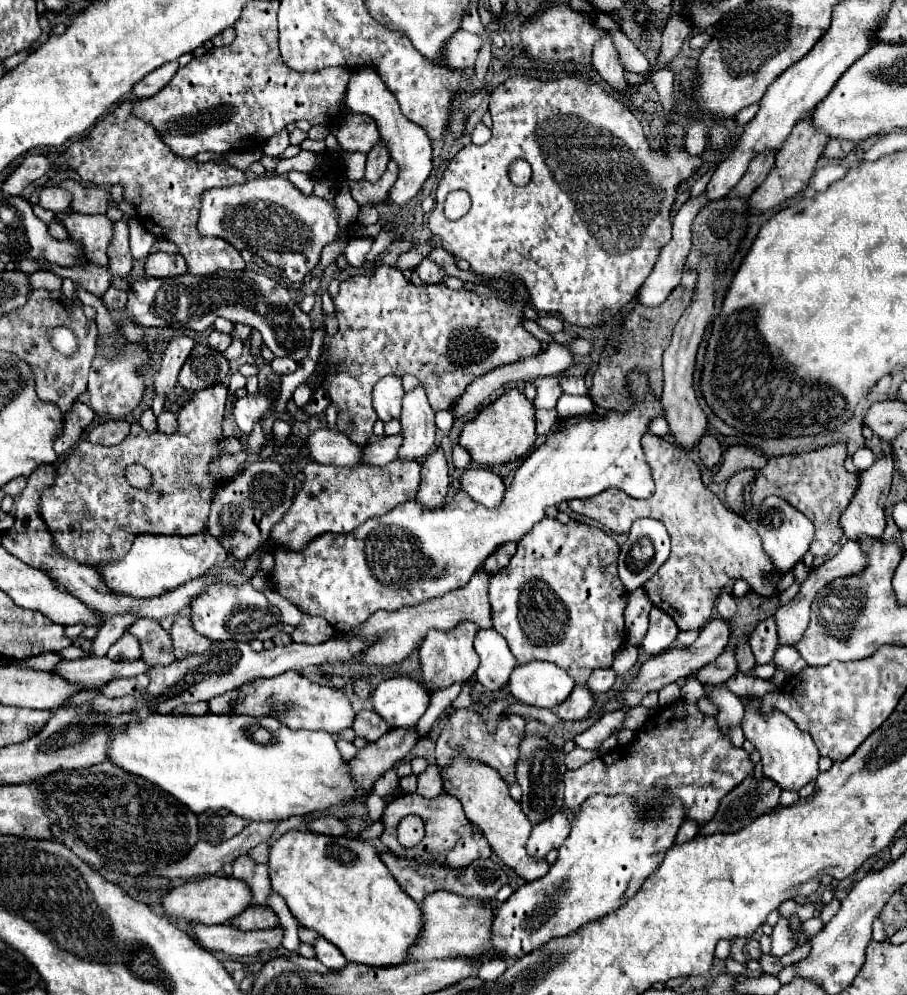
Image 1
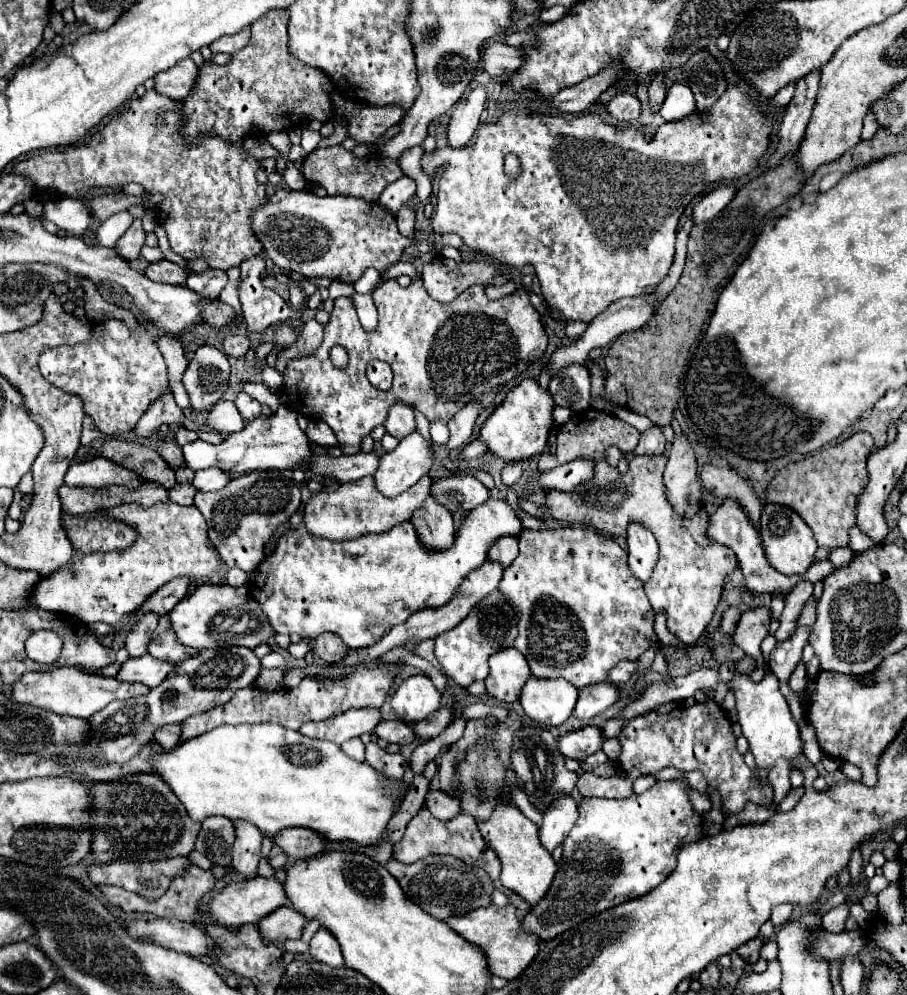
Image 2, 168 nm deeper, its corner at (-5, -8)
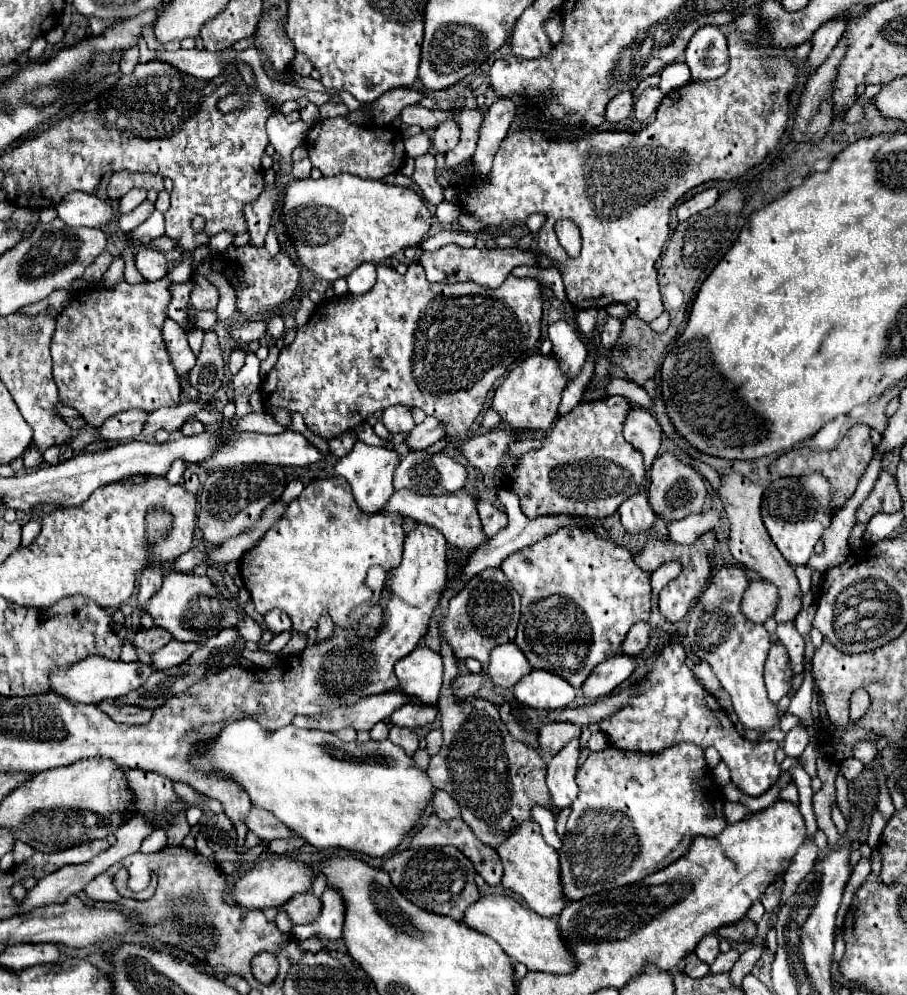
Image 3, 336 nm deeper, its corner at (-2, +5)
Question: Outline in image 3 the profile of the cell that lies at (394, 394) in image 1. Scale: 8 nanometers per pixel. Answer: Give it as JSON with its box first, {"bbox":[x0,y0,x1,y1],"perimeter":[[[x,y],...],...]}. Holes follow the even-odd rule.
{"bbox":[381,405,415,433],"perimeter":[[[393,405],[393,407],[385,409],[381,421],[389,429],[389,433],[409,433],[415,427],[411,409],[405,405]]]}

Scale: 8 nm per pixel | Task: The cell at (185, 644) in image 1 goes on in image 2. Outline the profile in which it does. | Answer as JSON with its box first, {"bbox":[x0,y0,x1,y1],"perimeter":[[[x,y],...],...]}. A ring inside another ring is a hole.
{"bbox":[148,630,198,664],"perimeter":[[[166,630],[160,636],[154,636],[150,646],[148,646],[148,652],[154,658],[164,660],[164,662],[172,662],[172,664],[180,664],[184,658],[190,658],[190,656],[198,654],[196,648],[188,648],[188,646],[180,644],[172,630]]]}

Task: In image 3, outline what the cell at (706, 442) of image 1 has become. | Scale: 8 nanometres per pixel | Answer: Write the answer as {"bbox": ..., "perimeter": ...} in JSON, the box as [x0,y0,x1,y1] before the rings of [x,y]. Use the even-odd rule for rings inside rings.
{"bbox":[721,473,801,623],"perimeter":[[[729,473],[721,479],[721,503],[725,507],[727,519],[729,519],[729,549],[731,555],[735,557],[737,563],[741,563],[743,567],[755,571],[755,575],[759,575],[761,579],[767,579],[771,583],[777,585],[781,601],[779,607],[775,611],[775,621],[777,623],[787,623],[793,621],[797,617],[797,613],[801,611],[801,589],[799,589],[799,581],[793,573],[793,567],[781,557],[781,553],[777,551],[777,547],[773,545],[763,521],[761,521],[761,513],[759,513],[759,505],[761,505],[761,495],[763,489],[761,485],[749,481],[747,477],[739,475],[739,473]]]}

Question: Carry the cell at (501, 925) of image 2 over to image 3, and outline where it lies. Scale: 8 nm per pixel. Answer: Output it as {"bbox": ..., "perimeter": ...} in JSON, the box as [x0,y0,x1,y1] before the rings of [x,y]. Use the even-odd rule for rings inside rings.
{"bbox":[465,895,575,973],"perimeter":[[[489,895],[479,899],[469,907],[469,913],[465,913],[465,925],[471,929],[489,935],[495,939],[501,949],[517,963],[523,963],[529,971],[547,971],[547,973],[571,973],[575,971],[573,955],[569,953],[569,947],[565,945],[559,925],[553,919],[541,917],[533,913],[531,909],[519,905],[511,897],[505,895]]]}

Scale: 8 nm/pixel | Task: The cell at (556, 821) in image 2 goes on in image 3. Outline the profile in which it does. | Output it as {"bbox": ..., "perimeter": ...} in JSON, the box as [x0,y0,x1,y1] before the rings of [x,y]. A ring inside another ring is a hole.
{"bbox":[547,739,579,809],"perimeter":[[[573,739],[549,761],[547,787],[551,791],[553,803],[559,809],[563,809],[565,805],[571,805],[579,793],[575,783],[577,759],[579,759],[579,739]]]}

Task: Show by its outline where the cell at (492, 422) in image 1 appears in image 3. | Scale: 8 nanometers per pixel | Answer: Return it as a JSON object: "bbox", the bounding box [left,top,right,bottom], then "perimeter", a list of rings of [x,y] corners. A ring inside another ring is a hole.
{"bbox":[493,355,569,429],"perimeter":[[[529,355],[521,365],[517,365],[503,385],[495,391],[493,397],[493,411],[501,415],[505,423],[509,423],[513,429],[549,429],[553,421],[557,419],[557,409],[561,403],[561,393],[567,387],[569,379],[559,367],[557,357],[551,355]]]}

